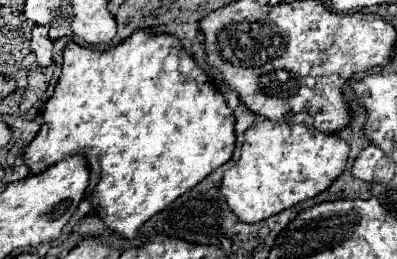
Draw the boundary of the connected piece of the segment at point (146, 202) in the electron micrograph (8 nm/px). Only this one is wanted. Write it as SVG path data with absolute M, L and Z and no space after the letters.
M136 31L126 41L122 41L120 45L116 45L108 51L92 51L92 49L84 49L76 43L68 43L64 53L62 53L60 79L54 87L52 97L44 105L42 117L44 117L44 125L40 127L38 135L32 139L32 143L24 151L24 163L30 169L30 175L40 175L46 167L52 167L54 163L68 159L72 155L84 157L86 165L90 169L90 175L92 175L90 185L88 185L88 199L94 205L100 219L104 221L104 225L112 233L118 233L122 239L134 239L138 229L142 227L142 223L146 223L152 215L166 209L172 201L176 201L176 197L180 197L182 193L192 189L196 183L200 183L216 167L224 165L232 157L234 141L236 141L234 139L234 115L232 115L232 109L226 105L224 97L214 91L208 77L196 67L190 53L186 53L170 35L162 35L162 33L154 33L154 31Z

